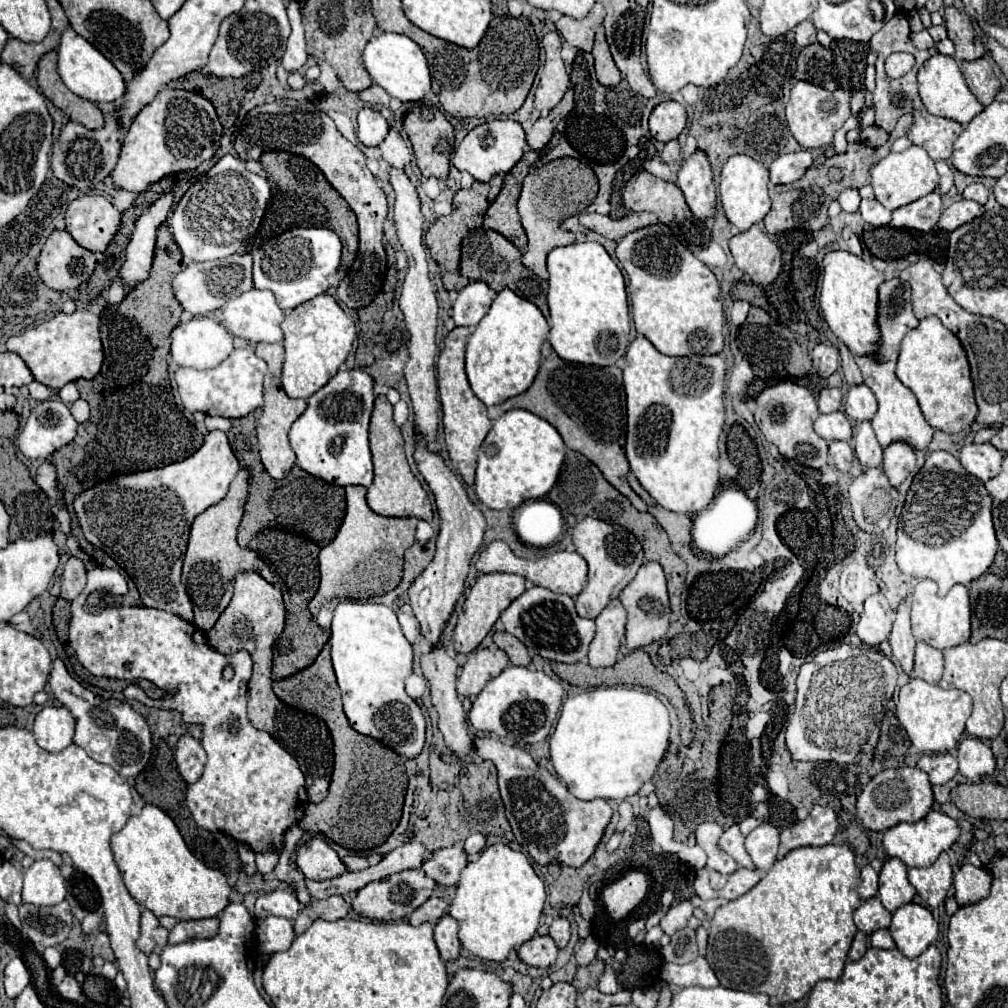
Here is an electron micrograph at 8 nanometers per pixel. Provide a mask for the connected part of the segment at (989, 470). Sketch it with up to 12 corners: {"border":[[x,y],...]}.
{"border":[[970,443],[962,467],[988,481],[1002,469],[1002,453],[992,443]]}

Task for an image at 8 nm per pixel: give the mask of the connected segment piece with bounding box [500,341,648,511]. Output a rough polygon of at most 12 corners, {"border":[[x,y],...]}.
{"border":[[546,341],[526,407],[558,427],[638,511],[626,481],[622,369],[564,361]]}

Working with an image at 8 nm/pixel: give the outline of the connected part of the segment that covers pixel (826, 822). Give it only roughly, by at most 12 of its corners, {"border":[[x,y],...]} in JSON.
{"border":[[814,805],[804,821],[782,829],[778,859],[806,845],[832,843],[834,809]]}

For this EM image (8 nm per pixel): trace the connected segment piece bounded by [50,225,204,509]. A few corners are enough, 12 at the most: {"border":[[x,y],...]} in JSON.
{"border":[[178,243],[104,305],[90,419],[50,457],[68,509],[90,481],[202,447],[166,371]]}

